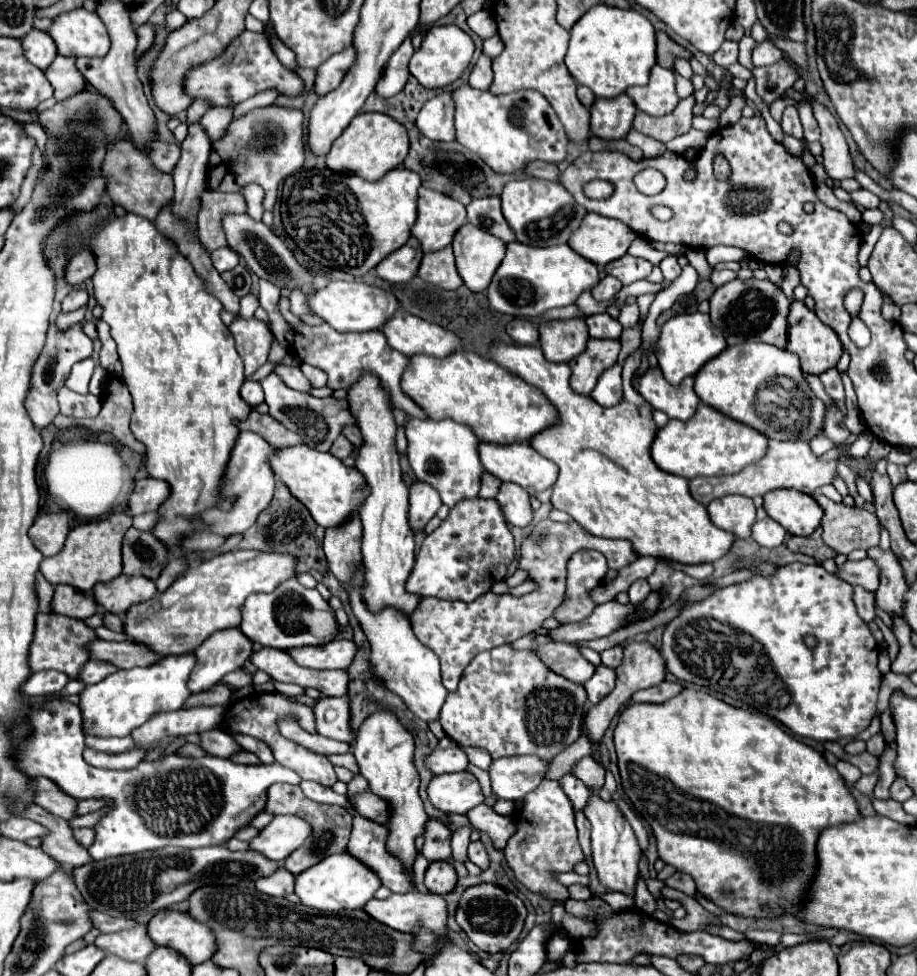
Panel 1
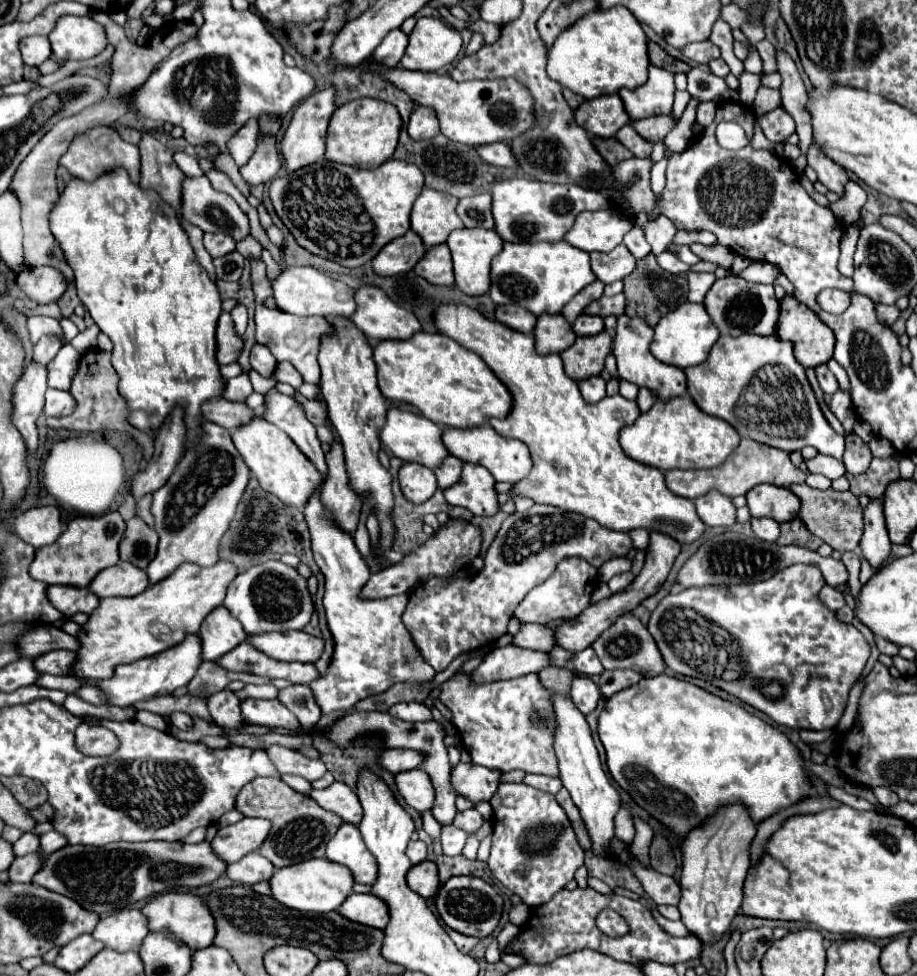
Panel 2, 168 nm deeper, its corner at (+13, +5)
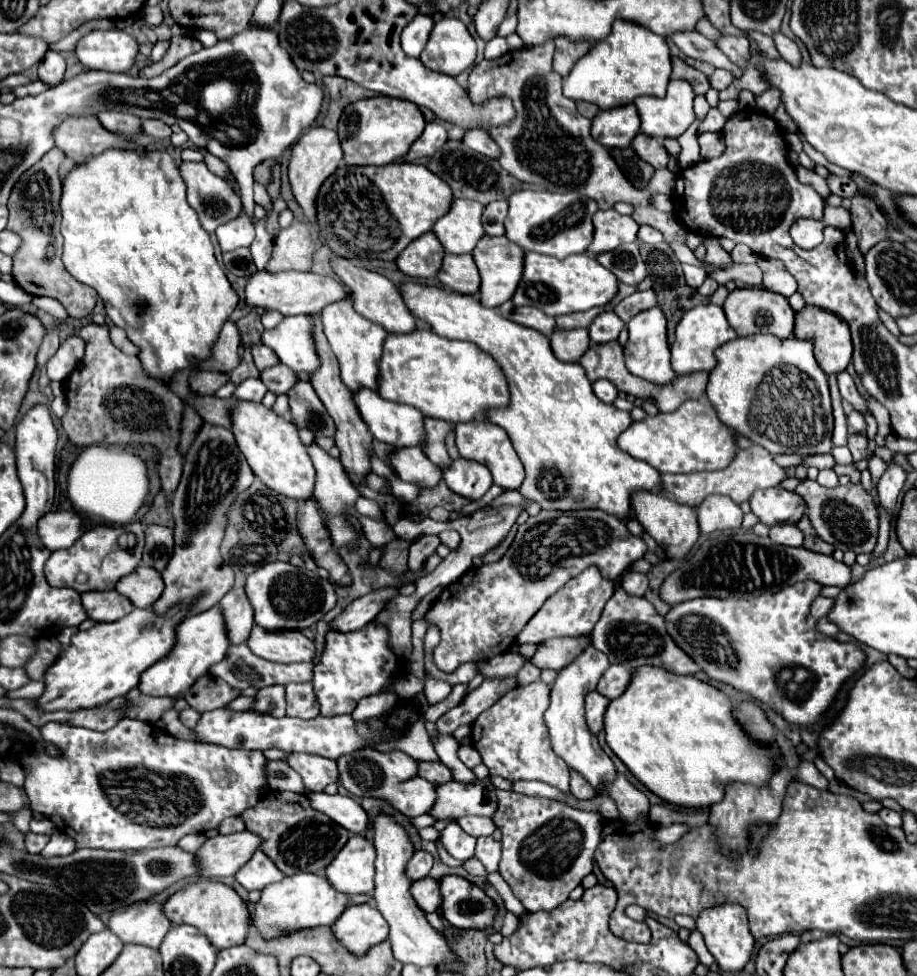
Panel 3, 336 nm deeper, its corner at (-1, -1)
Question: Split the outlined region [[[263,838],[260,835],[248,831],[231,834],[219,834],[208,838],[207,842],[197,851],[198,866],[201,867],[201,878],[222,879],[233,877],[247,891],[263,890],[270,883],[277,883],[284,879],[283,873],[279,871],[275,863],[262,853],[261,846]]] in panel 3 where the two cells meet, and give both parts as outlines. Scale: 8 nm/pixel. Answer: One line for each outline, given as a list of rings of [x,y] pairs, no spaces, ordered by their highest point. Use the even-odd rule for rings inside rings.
[[[247,828],[208,838],[196,854],[198,866],[201,867],[201,878],[220,880],[233,877],[243,868],[243,864],[251,860],[256,850],[261,850],[262,843],[263,838]]]
[[[256,850],[251,860],[243,864],[243,868],[239,869],[234,878],[250,892],[261,891],[270,883],[282,881],[284,876],[267,854],[262,853],[262,850]]]

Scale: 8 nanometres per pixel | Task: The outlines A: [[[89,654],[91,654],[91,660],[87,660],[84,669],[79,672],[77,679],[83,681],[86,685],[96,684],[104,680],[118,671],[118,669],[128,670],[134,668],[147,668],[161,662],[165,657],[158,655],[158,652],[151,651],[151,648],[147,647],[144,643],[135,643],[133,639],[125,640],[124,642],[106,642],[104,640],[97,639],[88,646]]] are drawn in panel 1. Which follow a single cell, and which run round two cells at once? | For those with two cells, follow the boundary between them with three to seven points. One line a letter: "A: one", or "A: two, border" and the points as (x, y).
A: two, border (91, 658), (112, 663), (118, 668)

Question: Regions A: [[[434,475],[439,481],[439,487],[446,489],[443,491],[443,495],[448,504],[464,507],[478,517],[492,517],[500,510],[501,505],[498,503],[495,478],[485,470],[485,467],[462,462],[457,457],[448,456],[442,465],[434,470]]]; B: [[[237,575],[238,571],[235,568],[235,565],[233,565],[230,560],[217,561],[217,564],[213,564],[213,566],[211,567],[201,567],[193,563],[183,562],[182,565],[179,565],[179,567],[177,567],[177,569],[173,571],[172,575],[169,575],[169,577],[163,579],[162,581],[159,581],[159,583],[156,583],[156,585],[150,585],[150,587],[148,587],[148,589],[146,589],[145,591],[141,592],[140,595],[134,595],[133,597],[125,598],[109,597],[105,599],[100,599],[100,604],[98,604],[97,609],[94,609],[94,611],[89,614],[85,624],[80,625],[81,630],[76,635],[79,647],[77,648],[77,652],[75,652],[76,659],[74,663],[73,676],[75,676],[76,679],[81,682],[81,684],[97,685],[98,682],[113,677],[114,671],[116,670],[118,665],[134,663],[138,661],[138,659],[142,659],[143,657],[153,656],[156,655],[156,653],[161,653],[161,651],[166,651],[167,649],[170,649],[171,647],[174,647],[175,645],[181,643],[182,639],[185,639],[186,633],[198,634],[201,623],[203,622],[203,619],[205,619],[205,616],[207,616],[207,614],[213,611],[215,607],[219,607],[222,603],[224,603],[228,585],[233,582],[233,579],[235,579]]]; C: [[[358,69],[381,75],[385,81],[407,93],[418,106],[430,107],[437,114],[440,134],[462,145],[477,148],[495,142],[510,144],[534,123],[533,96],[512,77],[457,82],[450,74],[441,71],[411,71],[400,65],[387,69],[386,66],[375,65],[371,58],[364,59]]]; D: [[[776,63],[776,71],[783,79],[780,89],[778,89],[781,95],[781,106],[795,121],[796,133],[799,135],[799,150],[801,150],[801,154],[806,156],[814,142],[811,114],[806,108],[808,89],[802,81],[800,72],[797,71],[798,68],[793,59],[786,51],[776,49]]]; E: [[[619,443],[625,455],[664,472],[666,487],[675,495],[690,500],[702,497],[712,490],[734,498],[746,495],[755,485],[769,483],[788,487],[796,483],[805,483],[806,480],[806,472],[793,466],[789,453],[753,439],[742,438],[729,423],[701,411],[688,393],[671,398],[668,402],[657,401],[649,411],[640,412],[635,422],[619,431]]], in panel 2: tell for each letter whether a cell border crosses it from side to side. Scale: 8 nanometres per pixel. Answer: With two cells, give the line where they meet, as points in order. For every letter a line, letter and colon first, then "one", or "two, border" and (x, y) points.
A: two, border (463, 462), (459, 480), (446, 490)
B: one
C: one
D: one
E: two, border (742, 438), (732, 452), (718, 466), (689, 469), (673, 468), (663, 471)

